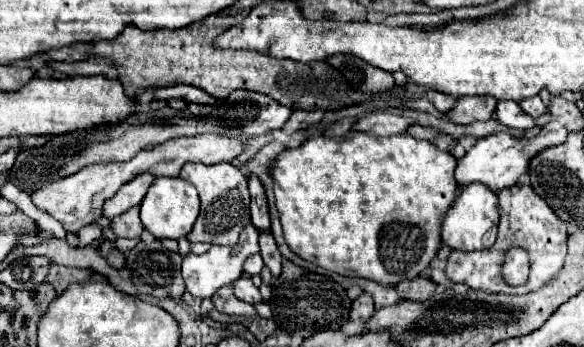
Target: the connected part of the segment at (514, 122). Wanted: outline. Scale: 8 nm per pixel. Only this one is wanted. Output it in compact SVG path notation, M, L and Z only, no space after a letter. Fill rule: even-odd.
M499 100L497 102L497 110L495 116L501 124L509 126L509 128L517 128L517 130L529 130L535 126L533 118L529 118L529 114L525 114L517 102L513 100Z

